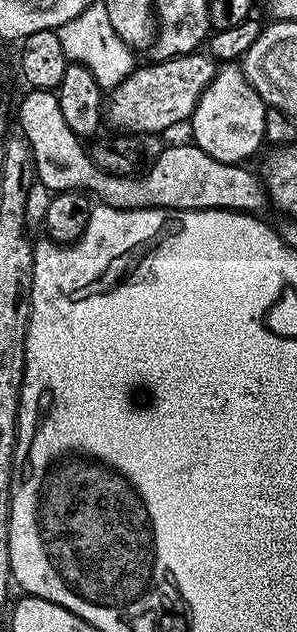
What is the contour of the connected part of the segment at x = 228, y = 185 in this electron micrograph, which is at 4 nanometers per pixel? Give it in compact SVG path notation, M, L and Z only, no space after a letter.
M30 89L16 105L16 121L20 123L21 136L30 147L34 158L36 179L44 184L51 193L62 191L79 191L91 193L105 206L118 207L120 210L140 210L142 208L165 208L167 211L200 211L222 210L245 213L262 213L268 207L268 200L260 186L257 174L249 171L249 166L236 163L216 161L216 157L208 157L204 149L194 146L193 142L178 143L175 147L166 147L154 159L154 164L147 169L146 175L106 175L90 160L90 152L83 140L66 130L64 113L60 113L58 95L50 89Z

